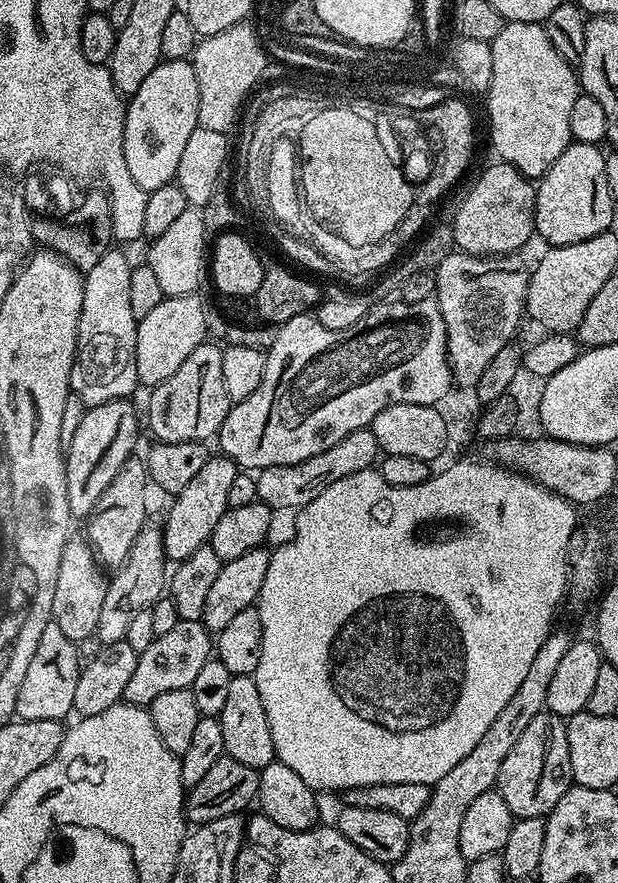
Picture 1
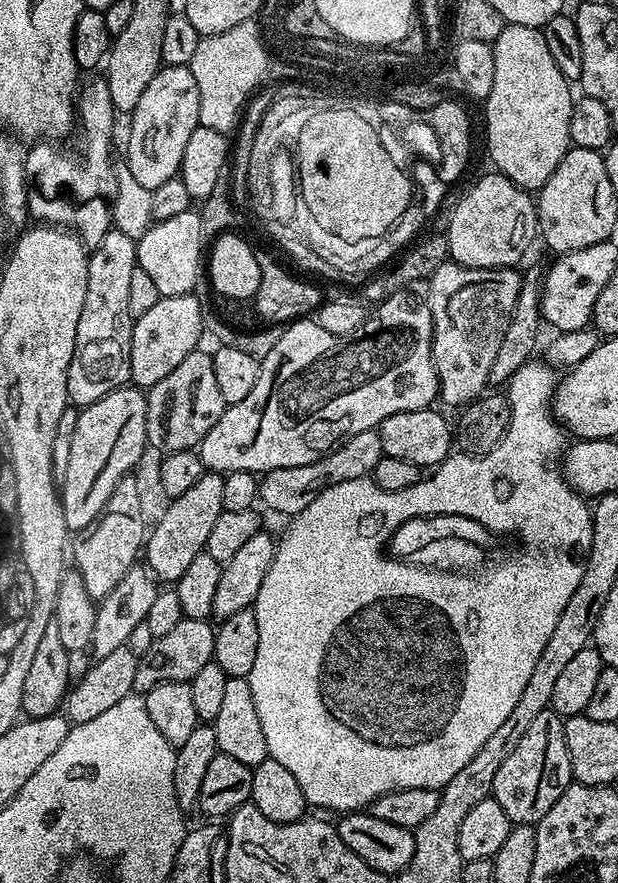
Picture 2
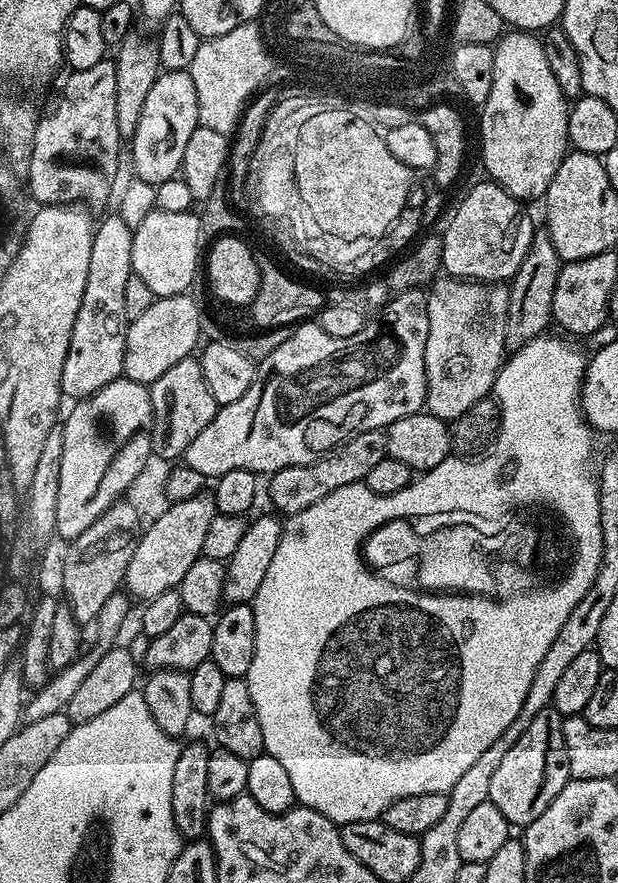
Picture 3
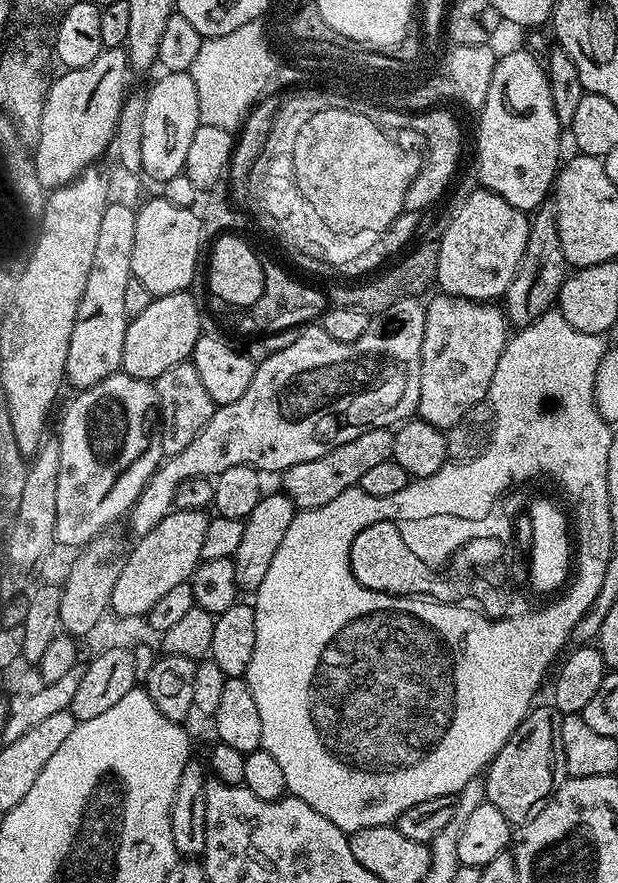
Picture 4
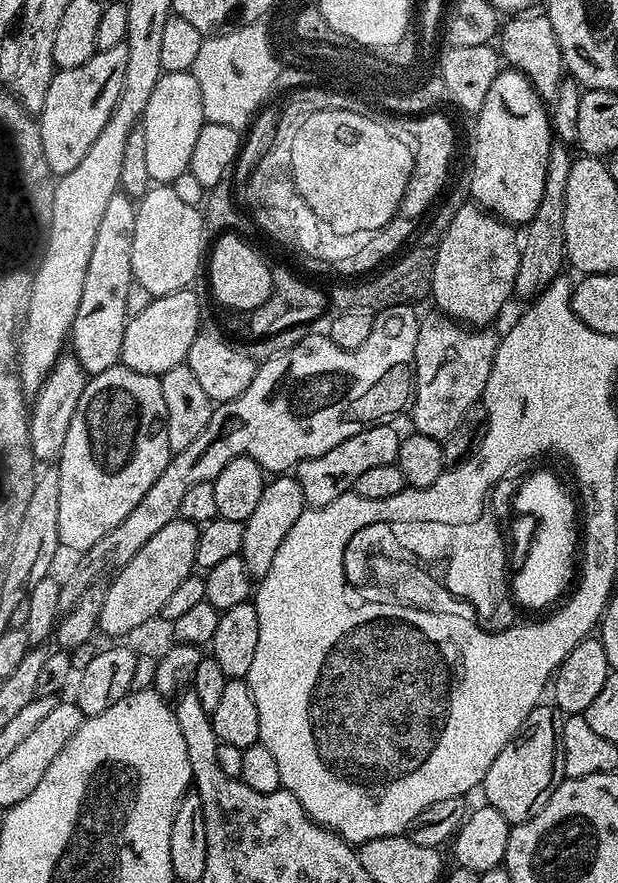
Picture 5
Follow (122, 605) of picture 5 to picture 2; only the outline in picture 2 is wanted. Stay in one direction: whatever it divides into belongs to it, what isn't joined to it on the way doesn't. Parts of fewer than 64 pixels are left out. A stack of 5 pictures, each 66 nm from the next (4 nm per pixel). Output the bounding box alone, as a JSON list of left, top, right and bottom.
[143,470,224,582]

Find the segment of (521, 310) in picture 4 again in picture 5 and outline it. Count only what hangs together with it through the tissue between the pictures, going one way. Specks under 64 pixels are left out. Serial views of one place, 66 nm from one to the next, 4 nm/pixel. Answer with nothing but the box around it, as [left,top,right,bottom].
[515,143,573,302]

